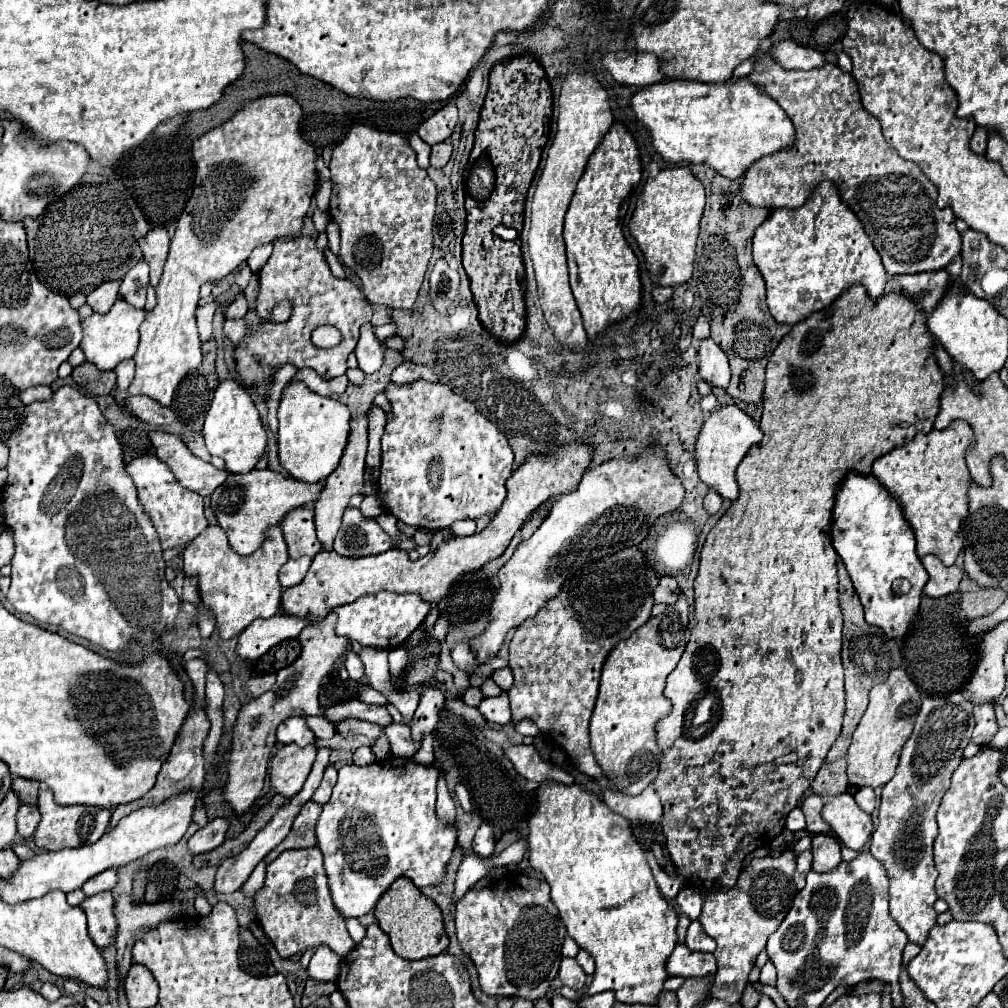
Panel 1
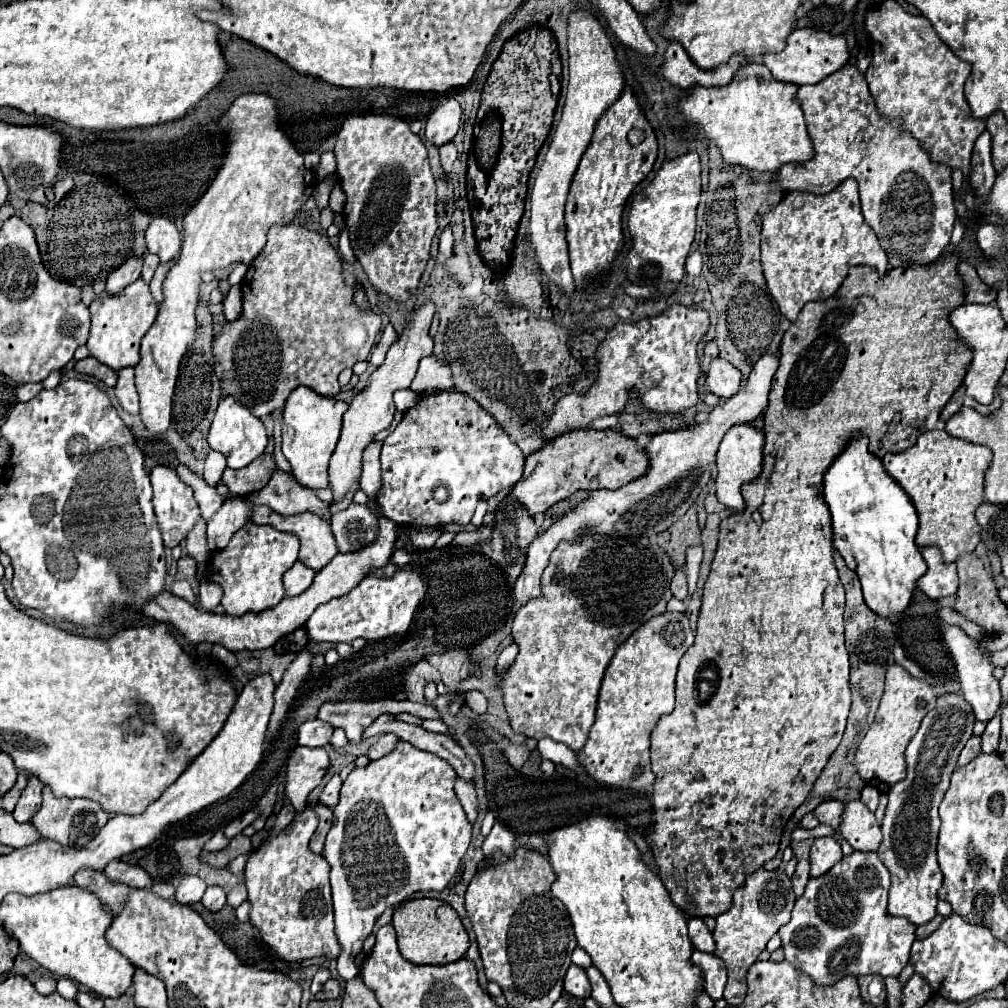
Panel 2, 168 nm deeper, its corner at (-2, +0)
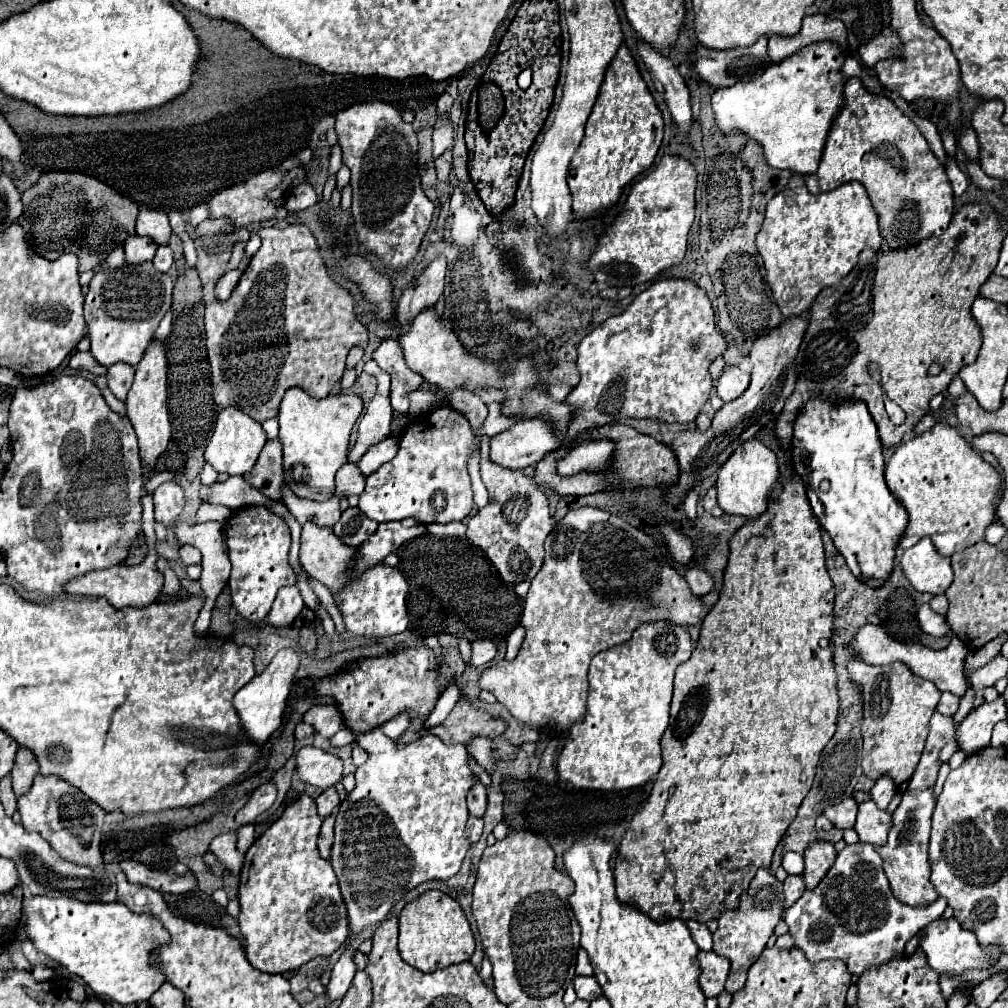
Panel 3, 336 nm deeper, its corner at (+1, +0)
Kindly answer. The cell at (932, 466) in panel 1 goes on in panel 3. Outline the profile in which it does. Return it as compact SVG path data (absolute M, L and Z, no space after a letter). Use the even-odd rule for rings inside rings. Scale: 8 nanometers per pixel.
M939 422L931 430L899 444L885 466L885 480L889 490L909 512L909 526L905 534L939 534L939 550L953 550L953 554L985 538L985 530L993 522L997 504L995 494L1001 484L999 472L985 462L955 428L945 422Z

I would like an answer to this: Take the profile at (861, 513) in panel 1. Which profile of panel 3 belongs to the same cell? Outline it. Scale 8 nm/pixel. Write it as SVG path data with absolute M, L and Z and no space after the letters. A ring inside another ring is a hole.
M827 398L809 400L803 414L797 416L795 434L793 434L793 460L795 460L797 472L801 466L801 478L807 486L807 496L809 496L813 514L817 516L823 530L833 538L835 548L847 560L847 566L851 568L851 572L867 586L881 588L893 574L895 554L907 528L907 512L903 504L895 500L893 492L885 484L883 448L867 406L857 400L837 400L837 402L831 402ZM821 480L829 480L831 484L827 494L819 492Z

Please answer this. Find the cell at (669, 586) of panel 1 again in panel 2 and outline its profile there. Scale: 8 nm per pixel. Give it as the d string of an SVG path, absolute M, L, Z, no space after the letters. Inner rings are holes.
M682 568L676 570L676 576L674 576L672 584L670 584L670 590L680 600L686 600L688 598L688 582L686 582L686 572Z

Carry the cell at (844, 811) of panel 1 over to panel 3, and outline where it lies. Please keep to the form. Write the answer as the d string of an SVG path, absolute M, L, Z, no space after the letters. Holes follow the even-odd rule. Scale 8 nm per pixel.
M871 800L863 802L863 804L859 804L857 822L853 828L859 834L861 842L867 842L873 846L883 846L887 842L887 830L891 828L891 814L875 808L875 804Z

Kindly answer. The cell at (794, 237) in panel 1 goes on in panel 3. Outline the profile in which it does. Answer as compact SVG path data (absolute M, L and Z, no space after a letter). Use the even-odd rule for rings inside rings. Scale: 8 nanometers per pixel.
M795 174L787 188L771 198L765 212L765 222L757 234L757 250L763 258L767 282L771 286L773 298L783 312L785 318L801 316L815 296L829 286L837 286L857 264L857 256L861 250L871 248L879 252L881 248L881 234L877 226L877 214L869 202L869 196L865 192L865 186L859 182L847 182L835 190L823 192L823 194L811 194L805 188L803 176Z

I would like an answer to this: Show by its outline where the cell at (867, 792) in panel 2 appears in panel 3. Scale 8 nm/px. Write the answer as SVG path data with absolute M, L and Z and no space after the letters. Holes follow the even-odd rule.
M885 776L885 778L879 778L879 780L873 784L873 788L869 790L869 796L871 796L871 800L877 804L877 808L885 810L895 792L897 792L897 786L895 786L891 780L887 780L887 776Z

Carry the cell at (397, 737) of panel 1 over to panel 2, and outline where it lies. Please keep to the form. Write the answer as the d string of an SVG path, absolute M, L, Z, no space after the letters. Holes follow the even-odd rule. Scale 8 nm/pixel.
M462 778L456 780L456 794L468 814L468 822L474 824L476 818L478 818L478 800L476 800L476 792L474 792L474 786L470 786L468 782L464 782Z

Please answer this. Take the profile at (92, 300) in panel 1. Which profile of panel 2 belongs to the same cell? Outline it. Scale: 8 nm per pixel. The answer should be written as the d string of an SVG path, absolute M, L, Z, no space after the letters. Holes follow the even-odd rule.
M144 256L126 260L120 268L116 268L116 270L108 276L108 280L106 280L106 290L108 290L110 294L118 294L118 292L122 292L130 282L138 280L138 278L140 278L140 272L142 272L142 258L144 258Z

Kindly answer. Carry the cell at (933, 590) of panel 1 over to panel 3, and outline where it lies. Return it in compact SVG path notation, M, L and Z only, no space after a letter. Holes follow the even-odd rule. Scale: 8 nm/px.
M921 538L913 548L903 552L901 568L915 590L933 596L945 594L953 582L951 560L939 556L929 538Z

